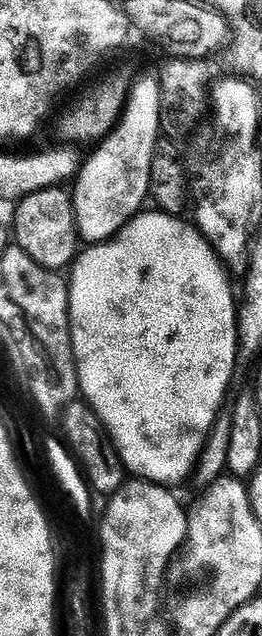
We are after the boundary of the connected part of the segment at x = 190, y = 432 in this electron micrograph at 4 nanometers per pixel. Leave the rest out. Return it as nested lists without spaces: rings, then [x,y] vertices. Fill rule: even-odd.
[[[159,209],[144,210],[130,219],[119,234],[106,243],[88,246],[76,258],[69,274],[69,302],[71,305],[71,350],[75,354],[76,369],[79,375],[79,390],[82,398],[87,398],[90,410],[96,420],[102,423],[124,468],[132,476],[149,483],[172,485],[183,483],[191,475],[203,446],[207,443],[207,434],[223,407],[223,398],[227,395],[227,386],[235,375],[235,363],[239,354],[239,321],[237,318],[237,295],[231,292],[231,283],[227,280],[228,268],[208,243],[202,231],[190,222],[182,223],[182,218],[164,213]]]

